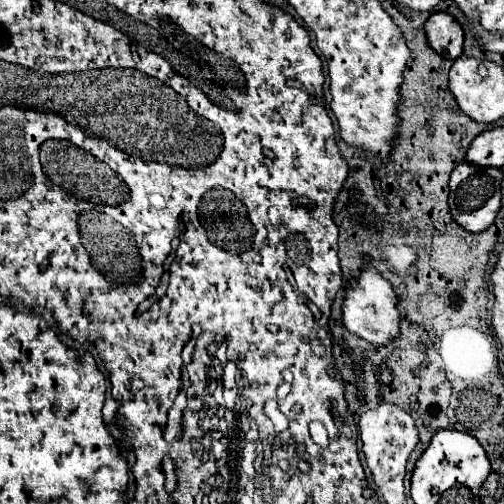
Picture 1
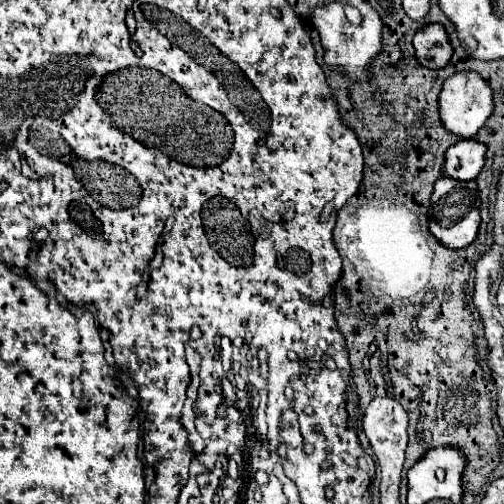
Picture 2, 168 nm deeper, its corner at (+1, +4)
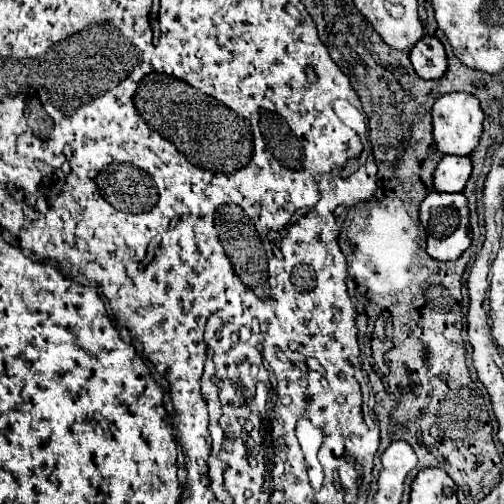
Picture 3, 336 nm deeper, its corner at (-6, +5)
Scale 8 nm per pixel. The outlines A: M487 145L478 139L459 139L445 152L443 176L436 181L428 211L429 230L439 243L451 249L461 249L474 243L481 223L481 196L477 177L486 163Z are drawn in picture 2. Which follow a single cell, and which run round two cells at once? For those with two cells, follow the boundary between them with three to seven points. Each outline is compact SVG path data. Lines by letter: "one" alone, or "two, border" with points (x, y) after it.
A: two, border (443, 174), (462, 180), (475, 178)

